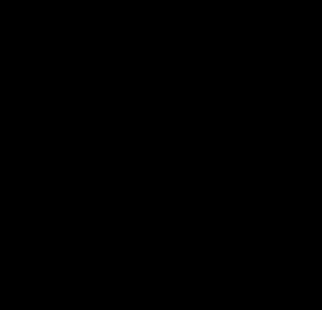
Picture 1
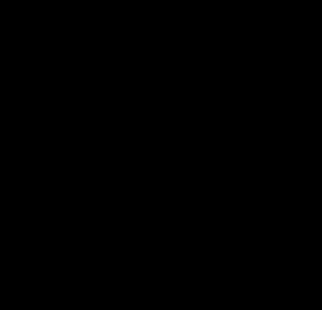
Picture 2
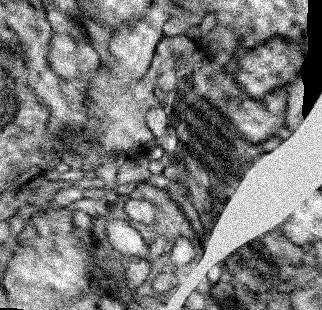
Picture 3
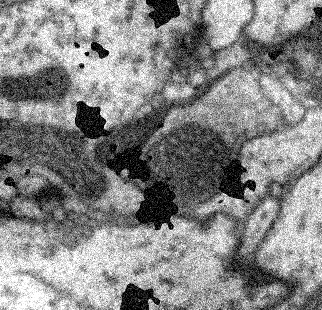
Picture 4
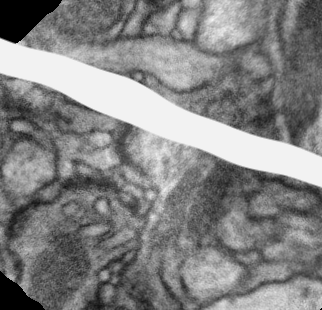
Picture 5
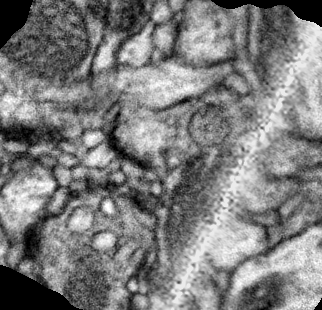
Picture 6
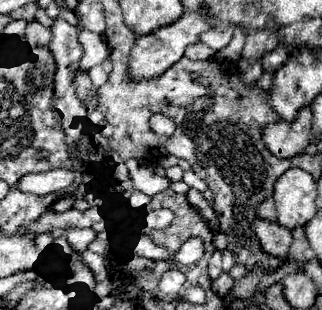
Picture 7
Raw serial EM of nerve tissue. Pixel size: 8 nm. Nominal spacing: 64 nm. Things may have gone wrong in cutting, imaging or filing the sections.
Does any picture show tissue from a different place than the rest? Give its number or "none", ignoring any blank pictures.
4

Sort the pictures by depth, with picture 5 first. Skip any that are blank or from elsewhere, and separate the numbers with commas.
5, 6, 3, 7

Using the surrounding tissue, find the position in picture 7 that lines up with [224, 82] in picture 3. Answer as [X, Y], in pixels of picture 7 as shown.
[251, 106]

